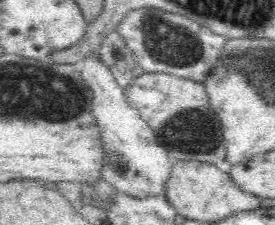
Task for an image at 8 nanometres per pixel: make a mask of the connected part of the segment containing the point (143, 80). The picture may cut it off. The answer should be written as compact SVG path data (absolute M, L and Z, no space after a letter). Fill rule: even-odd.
M145 72L126 85L125 95L128 103L141 112L171 160L191 160L191 154L208 154L222 144L220 121L210 110L209 96L202 83L166 73Z

